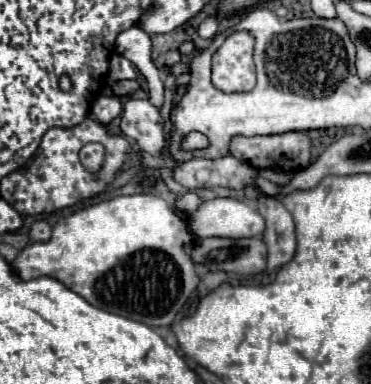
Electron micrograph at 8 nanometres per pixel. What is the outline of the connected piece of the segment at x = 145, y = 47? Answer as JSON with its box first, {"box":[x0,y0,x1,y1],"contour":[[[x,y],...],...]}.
{"box":[115,26,163,108],"contour":[[[133,26],[121,32],[115,40],[115,52],[133,62],[139,72],[147,78],[149,84],[149,100],[155,108],[163,106],[163,82],[159,78],[159,70],[151,62],[151,38],[139,26]]]}

